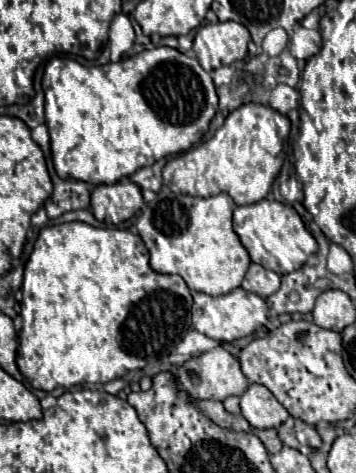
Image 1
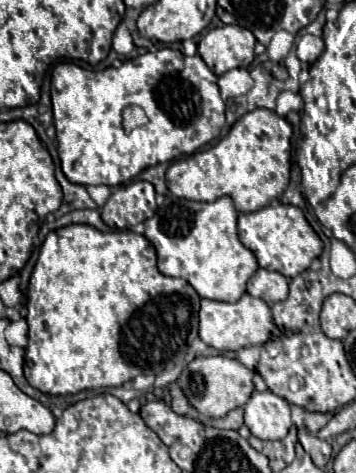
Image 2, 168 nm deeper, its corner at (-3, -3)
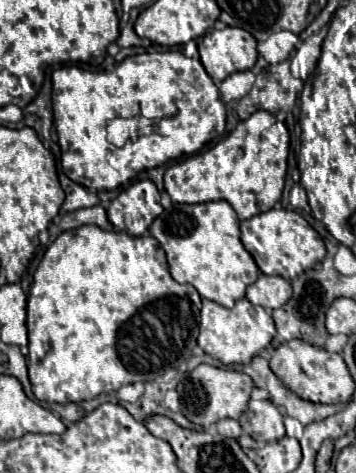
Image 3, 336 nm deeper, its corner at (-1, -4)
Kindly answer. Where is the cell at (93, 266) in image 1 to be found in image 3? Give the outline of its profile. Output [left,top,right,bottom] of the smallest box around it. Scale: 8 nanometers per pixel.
[27,226,201,402]

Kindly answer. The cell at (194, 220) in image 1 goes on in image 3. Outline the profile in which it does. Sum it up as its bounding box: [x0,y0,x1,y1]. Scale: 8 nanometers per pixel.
[149,200,259,308]

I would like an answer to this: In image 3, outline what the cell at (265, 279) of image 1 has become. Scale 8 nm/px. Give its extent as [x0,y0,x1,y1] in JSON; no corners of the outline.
[247,274,291,310]

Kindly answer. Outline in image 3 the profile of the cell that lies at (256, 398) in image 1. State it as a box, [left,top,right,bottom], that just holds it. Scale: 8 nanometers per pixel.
[239,400,285,442]

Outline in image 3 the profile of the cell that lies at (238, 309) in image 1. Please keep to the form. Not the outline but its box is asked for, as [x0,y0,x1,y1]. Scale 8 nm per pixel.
[199,298,275,366]

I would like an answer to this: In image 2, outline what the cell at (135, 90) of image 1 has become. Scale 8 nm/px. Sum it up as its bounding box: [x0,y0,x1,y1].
[51,49,225,187]

